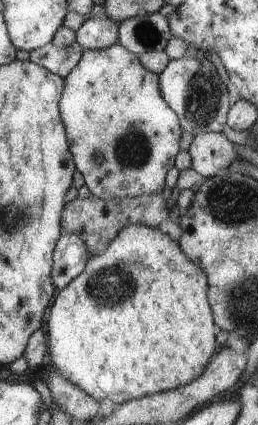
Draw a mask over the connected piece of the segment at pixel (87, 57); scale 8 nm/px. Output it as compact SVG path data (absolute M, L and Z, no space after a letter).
M116 43L110 48L84 50L81 59L67 80L67 96L62 96L62 122L71 136L71 153L75 165L85 179L91 195L99 199L117 199L163 193L166 174L177 157L181 126L177 114L163 99L158 74L151 74L134 53Z

